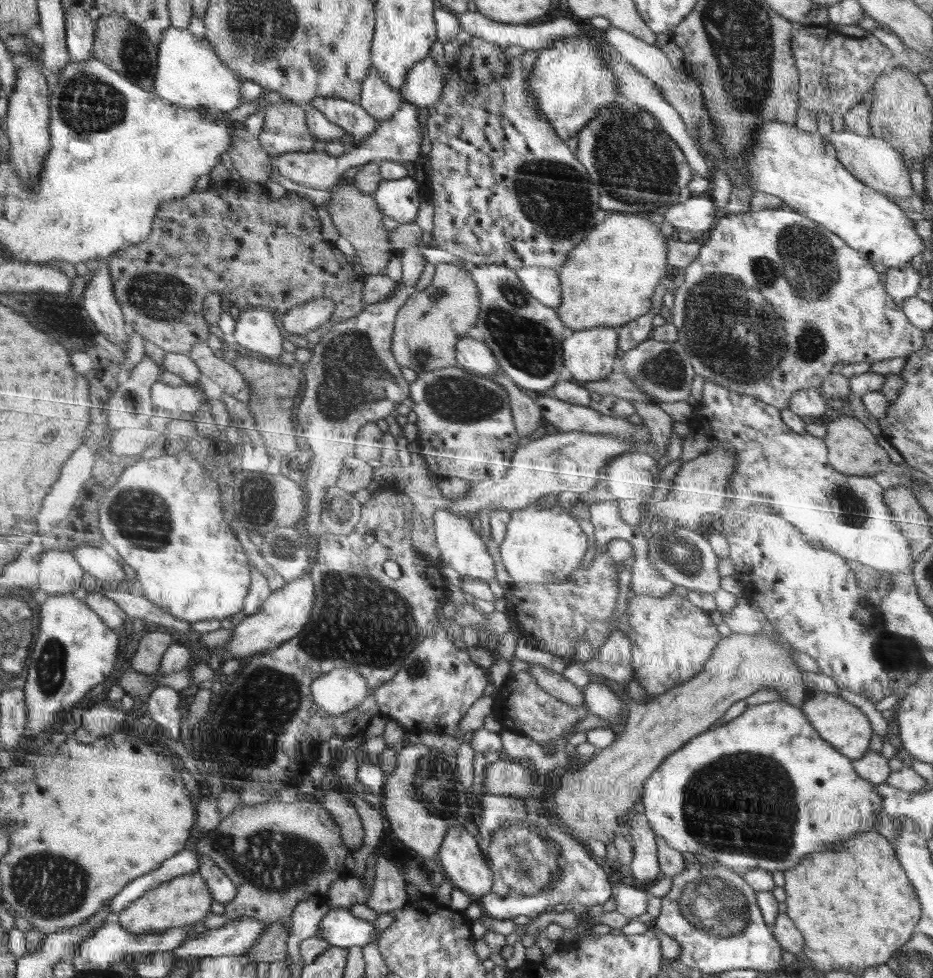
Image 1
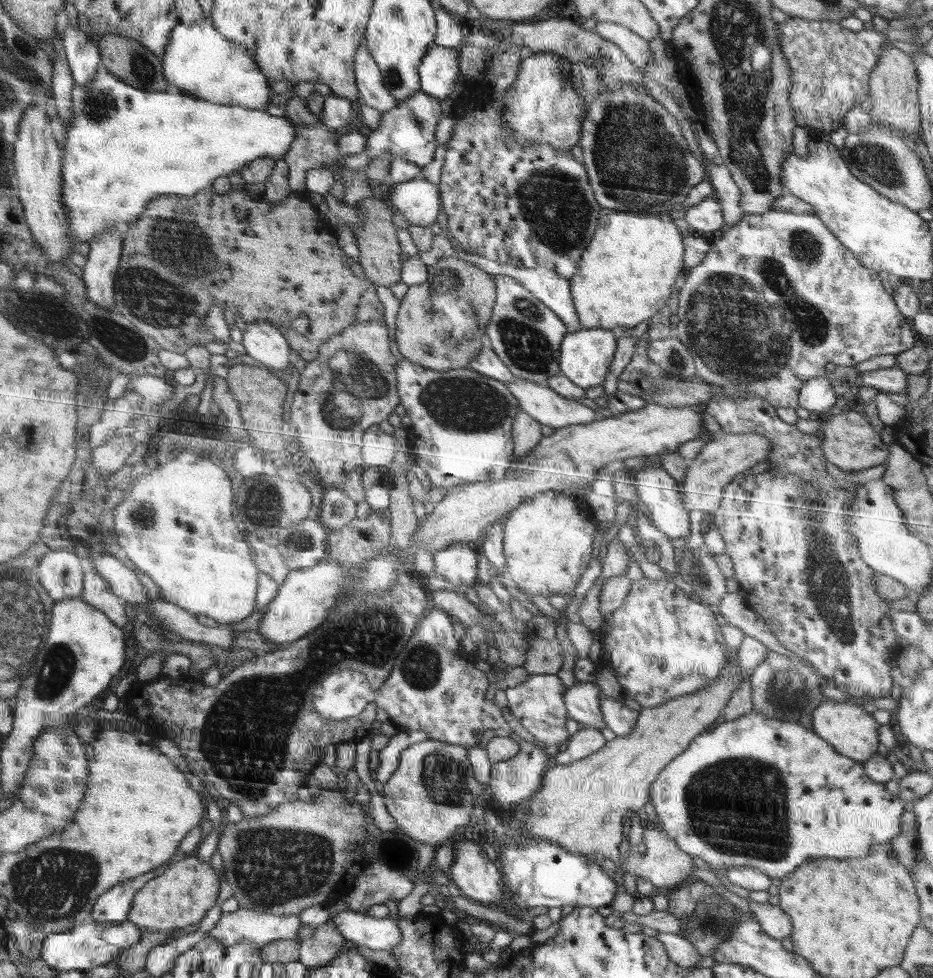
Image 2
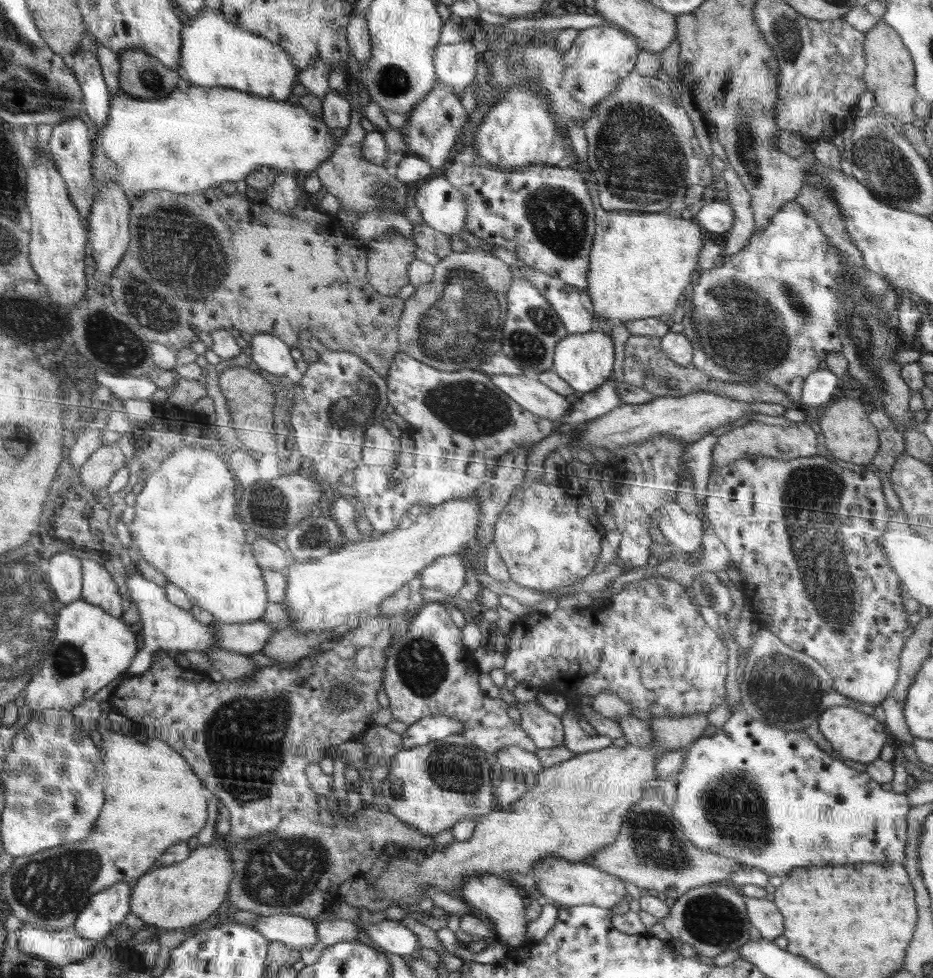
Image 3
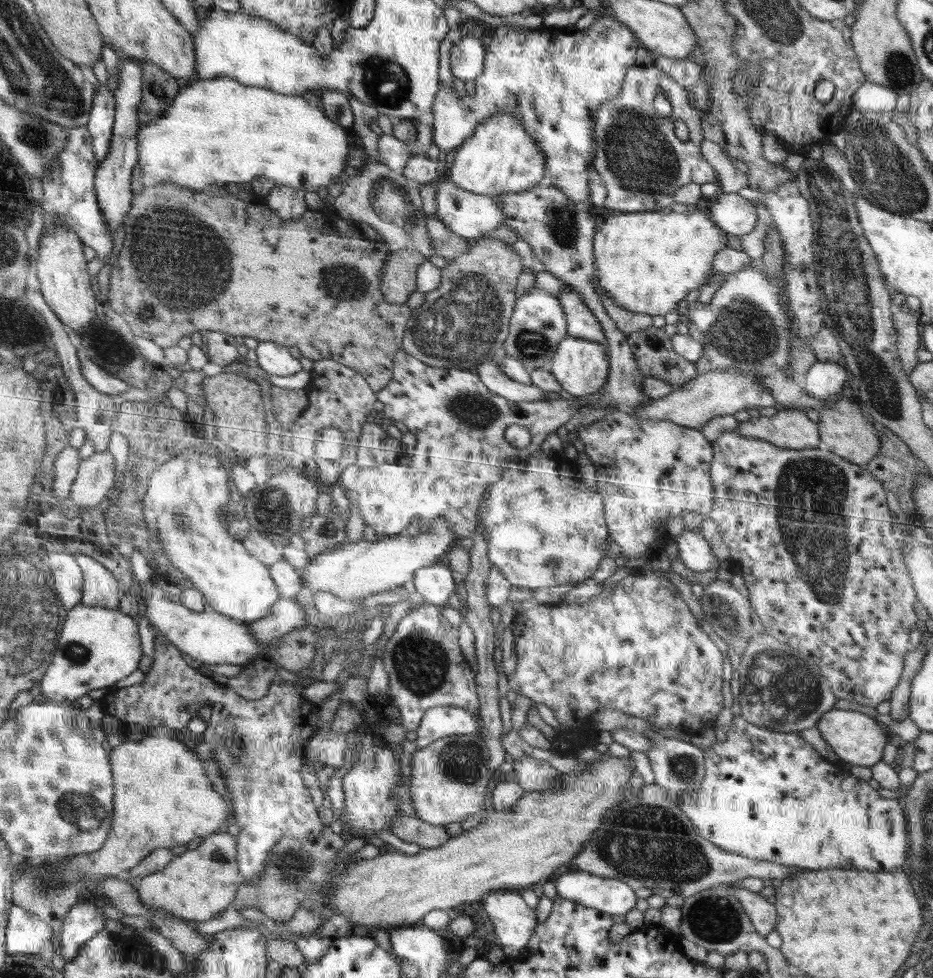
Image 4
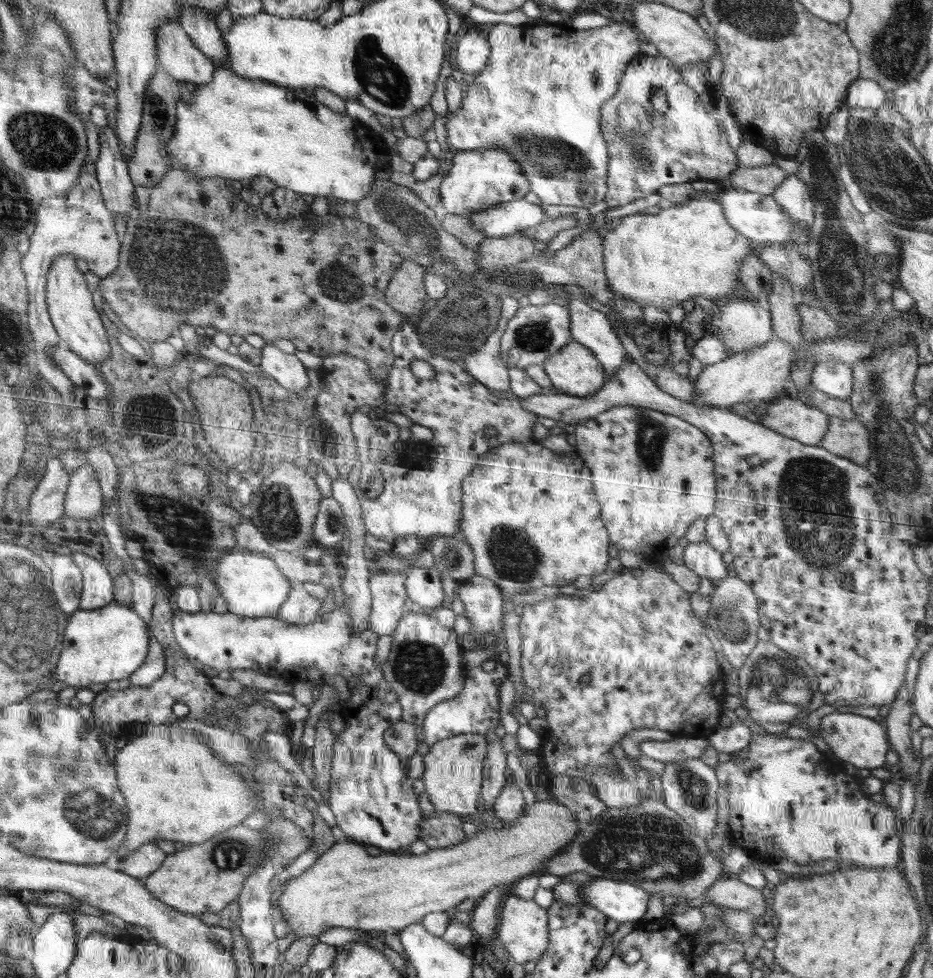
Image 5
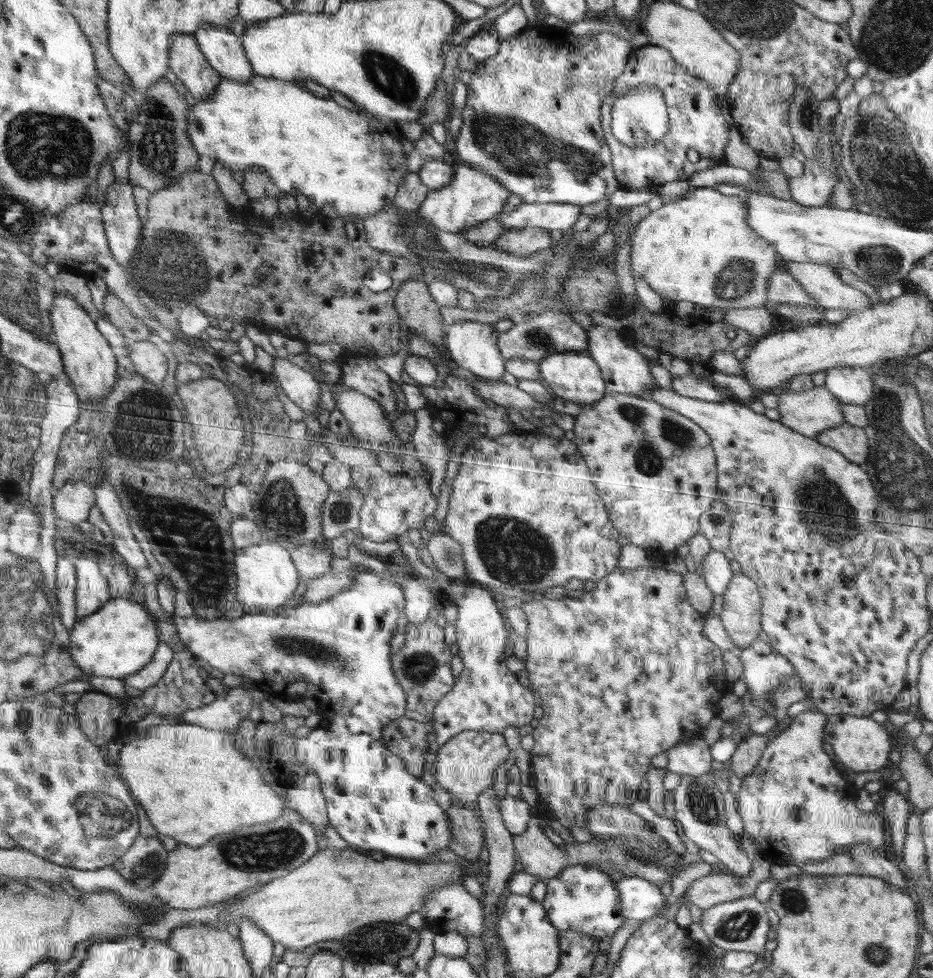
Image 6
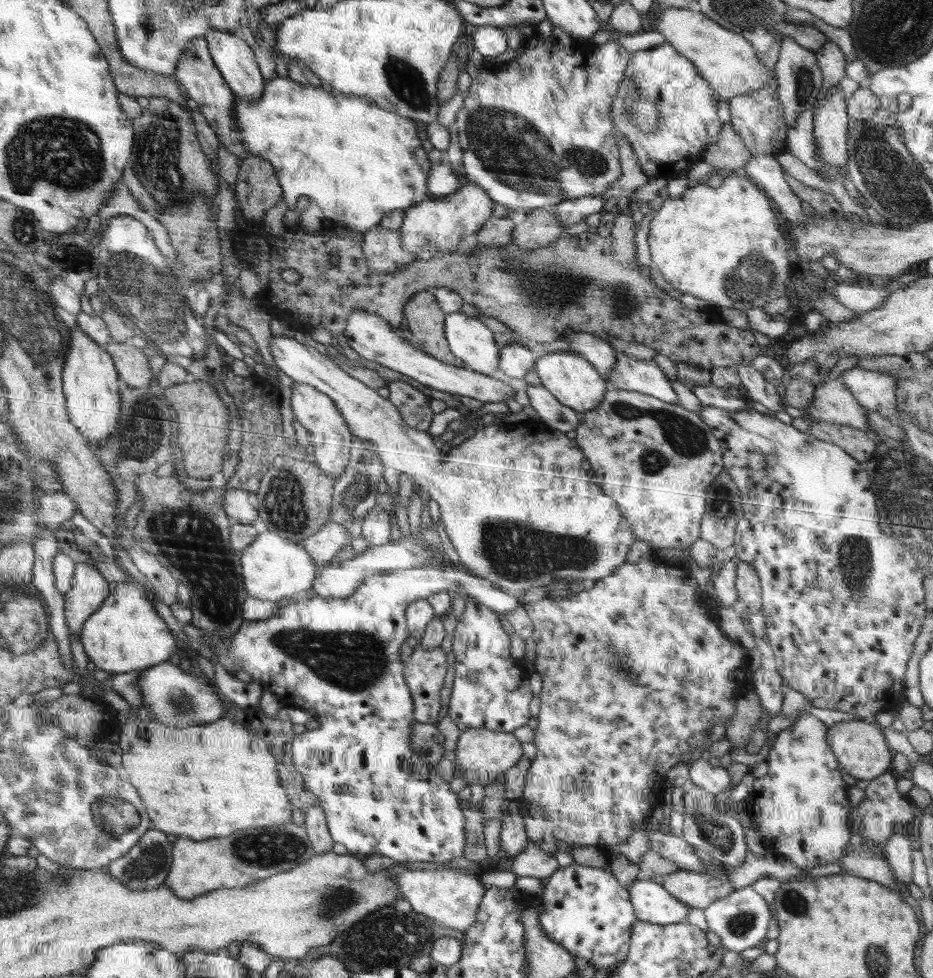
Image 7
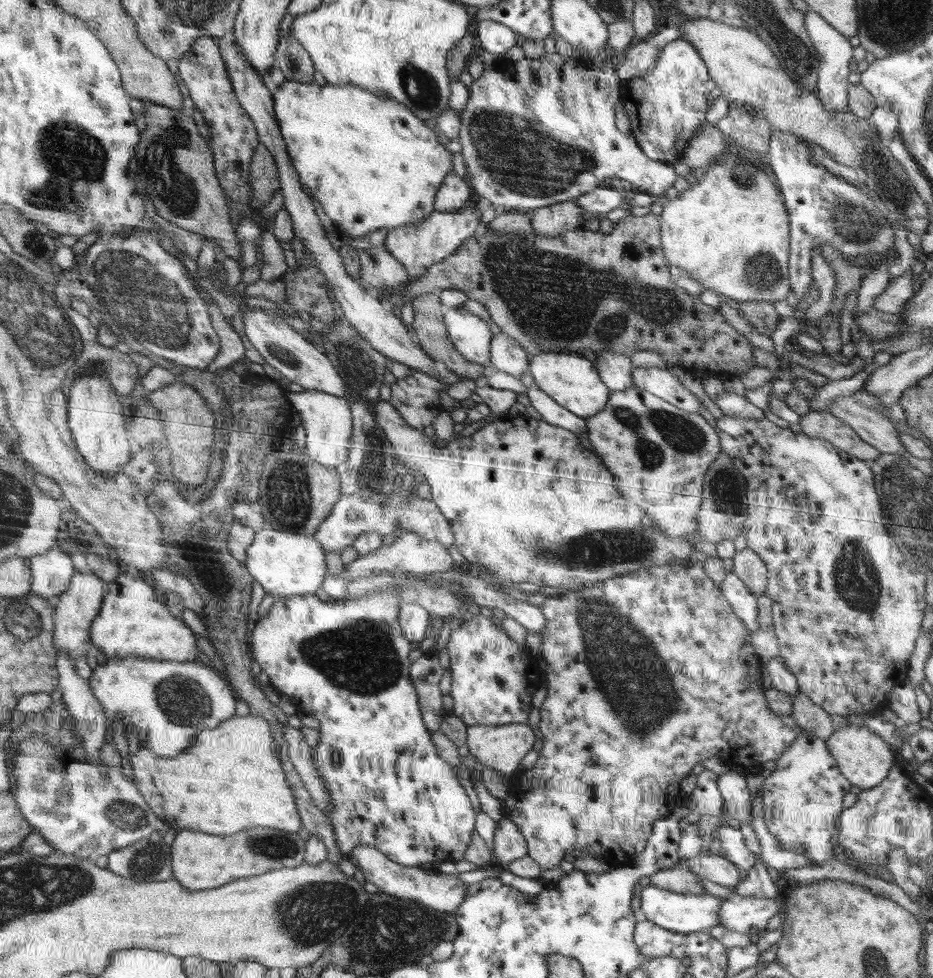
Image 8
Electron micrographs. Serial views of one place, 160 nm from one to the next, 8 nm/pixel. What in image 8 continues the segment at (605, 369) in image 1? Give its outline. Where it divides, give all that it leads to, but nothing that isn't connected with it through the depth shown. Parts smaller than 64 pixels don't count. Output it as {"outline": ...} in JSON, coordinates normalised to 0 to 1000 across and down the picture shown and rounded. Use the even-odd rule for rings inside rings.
{"outline":[[[611,359],[569,364],[565,378],[579,399],[592,406],[600,415],[625,428],[643,421],[650,415],[655,402],[655,399],[643,389],[635,370]]]}

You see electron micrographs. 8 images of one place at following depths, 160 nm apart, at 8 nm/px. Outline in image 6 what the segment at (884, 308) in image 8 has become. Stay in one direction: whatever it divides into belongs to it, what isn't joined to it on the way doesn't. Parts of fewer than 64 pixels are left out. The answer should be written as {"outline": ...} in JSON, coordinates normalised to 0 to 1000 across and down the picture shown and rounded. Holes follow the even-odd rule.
{"outline":[[[836,265],[834,274],[849,280],[860,291],[864,301],[871,305],[874,311],[878,311],[881,316],[920,317],[932,314],[929,302],[902,289],[898,279],[887,270],[857,269]]]}

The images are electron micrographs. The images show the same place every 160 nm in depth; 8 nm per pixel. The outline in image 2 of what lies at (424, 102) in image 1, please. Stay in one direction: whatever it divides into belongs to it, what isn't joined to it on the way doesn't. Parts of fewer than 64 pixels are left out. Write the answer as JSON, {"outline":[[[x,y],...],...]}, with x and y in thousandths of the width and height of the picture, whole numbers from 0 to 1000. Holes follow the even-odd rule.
{"outline":[[[465,47],[457,53],[448,67],[450,93],[474,102],[480,99],[487,90],[488,82],[495,82],[491,70],[493,51]]]}

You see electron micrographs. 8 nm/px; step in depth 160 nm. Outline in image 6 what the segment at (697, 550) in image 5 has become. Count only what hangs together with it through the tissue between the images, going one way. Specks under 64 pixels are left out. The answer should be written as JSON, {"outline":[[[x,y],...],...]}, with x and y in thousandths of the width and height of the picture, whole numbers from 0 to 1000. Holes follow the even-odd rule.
{"outline":[[[763,561],[748,578],[759,602],[763,606],[774,609],[787,589],[781,573],[778,572],[776,565]]]}

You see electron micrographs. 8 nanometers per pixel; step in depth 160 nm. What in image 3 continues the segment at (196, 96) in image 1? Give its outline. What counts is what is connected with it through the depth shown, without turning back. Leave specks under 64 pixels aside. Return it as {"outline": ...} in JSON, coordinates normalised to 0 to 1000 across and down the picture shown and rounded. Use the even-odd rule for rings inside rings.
{"outline":[[[222,7],[198,25],[195,63],[192,67],[198,70],[202,80],[204,80],[203,83],[212,88],[252,90],[259,94],[300,103],[305,103],[312,96],[314,87],[318,84],[318,78],[323,73],[318,72],[316,65],[313,65],[311,56],[302,48],[292,45],[287,39],[264,32],[255,25],[248,25],[248,21],[243,20],[236,10]]]}

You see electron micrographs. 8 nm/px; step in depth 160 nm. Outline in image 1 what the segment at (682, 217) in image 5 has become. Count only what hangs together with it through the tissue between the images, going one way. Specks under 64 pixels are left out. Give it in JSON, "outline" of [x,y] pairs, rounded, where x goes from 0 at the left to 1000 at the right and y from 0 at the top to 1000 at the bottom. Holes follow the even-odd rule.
{"outline":[[[658,219],[650,221],[647,227],[639,230],[630,241],[623,245],[609,266],[599,276],[601,308],[595,315],[598,325],[607,335],[614,338],[633,336],[637,334],[663,335],[697,317],[699,302],[707,285],[717,282],[714,277],[716,271],[715,247],[725,245],[725,238],[714,244],[706,236],[707,229],[699,228],[684,219]]]}

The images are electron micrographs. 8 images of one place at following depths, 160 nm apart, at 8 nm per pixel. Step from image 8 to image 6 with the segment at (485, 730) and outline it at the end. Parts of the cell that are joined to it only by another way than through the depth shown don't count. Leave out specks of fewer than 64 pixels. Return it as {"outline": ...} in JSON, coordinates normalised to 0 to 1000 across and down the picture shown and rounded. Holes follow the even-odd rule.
{"outline":[[[497,747],[469,766],[465,780],[465,796],[468,797],[469,804],[484,811],[487,822],[508,828],[510,812],[527,804],[532,785],[547,774],[549,771],[537,749]]]}

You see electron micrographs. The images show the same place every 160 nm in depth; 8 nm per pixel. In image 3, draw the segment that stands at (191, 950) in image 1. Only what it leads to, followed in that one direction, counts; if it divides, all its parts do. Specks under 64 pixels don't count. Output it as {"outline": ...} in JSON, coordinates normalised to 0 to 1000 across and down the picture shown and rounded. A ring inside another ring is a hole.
{"outline":[[[294,936],[274,939],[270,948],[288,963],[299,962],[317,971],[334,969],[341,963],[339,944],[319,936]]]}

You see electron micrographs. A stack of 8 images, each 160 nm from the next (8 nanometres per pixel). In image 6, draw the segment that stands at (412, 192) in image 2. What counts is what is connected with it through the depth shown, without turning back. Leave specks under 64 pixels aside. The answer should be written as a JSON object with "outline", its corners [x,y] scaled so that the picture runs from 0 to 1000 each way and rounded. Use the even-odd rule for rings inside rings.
{"outline":[[[558,208],[549,213],[548,217],[536,218],[533,221],[533,226],[537,227],[542,235],[549,233],[564,233],[565,231],[572,231],[583,233],[585,235],[603,235],[607,236],[615,230],[622,221],[624,211],[621,209],[611,208]]]}

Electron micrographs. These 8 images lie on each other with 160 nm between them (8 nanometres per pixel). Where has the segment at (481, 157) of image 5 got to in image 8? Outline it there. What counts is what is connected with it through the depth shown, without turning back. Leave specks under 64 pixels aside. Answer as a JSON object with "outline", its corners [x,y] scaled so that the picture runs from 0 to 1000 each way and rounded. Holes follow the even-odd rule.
{"outline":[[[510,208],[487,217],[471,218],[464,215],[449,228],[417,234],[412,252],[416,255],[416,260],[420,260],[420,264],[424,264],[436,274],[438,284],[445,285],[447,282],[456,281],[457,274],[488,261],[499,247],[499,243],[508,242],[508,237],[514,229],[512,223],[514,216]]]}

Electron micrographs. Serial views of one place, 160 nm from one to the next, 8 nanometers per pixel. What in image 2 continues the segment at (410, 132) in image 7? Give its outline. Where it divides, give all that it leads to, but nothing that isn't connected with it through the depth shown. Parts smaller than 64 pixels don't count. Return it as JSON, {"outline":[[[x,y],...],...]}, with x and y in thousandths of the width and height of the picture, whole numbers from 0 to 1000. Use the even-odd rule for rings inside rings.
{"outline":[[[107,66],[96,85],[87,87],[79,85],[75,102],[77,103],[76,128],[70,133],[69,157],[68,157],[68,213],[72,217],[74,237],[78,239],[78,245],[86,247],[91,254],[102,241],[110,239],[115,233],[123,231],[134,233],[137,227],[148,225],[151,219],[158,215],[160,207],[174,199],[206,200],[212,198],[212,194],[225,190],[234,180],[244,180],[251,174],[256,175],[264,167],[272,163],[292,161],[294,164],[302,163],[302,158],[309,155],[311,146],[316,140],[316,129],[311,122],[304,119],[289,119],[285,112],[268,111],[259,108],[234,107],[215,100],[209,100],[191,94],[159,94],[129,82],[129,79],[116,74]]]}

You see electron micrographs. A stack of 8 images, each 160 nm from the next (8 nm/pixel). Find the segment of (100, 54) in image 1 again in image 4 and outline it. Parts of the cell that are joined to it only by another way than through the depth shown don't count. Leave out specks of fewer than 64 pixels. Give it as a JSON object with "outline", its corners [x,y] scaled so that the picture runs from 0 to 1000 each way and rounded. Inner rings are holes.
{"outline":[[[163,62],[150,64],[153,71],[153,105],[150,106],[149,123],[155,128],[178,117],[195,91],[189,85],[190,80],[168,65]]]}

